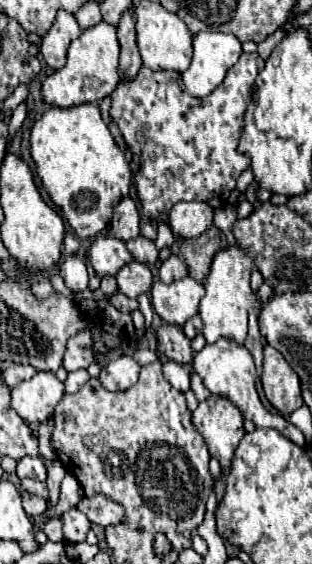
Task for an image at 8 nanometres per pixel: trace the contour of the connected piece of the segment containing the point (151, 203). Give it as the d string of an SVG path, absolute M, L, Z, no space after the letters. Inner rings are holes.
M257 52L241 54L239 62L227 72L223 84L205 98L195 98L187 94L187 90L183 90L181 74L173 70L153 72L145 66L133 80L123 82L113 90L109 114L119 126L127 146L131 148L131 154L137 156L135 162L139 170L135 172L135 188L141 210L147 218L151 218L153 222L167 222L169 210L181 200L199 200L209 202L211 206L225 206L229 202L231 190L235 188L239 174L251 164L245 154L237 152L237 144L243 132L243 116L247 110L247 102L253 94L253 84L263 66L265 62Z

